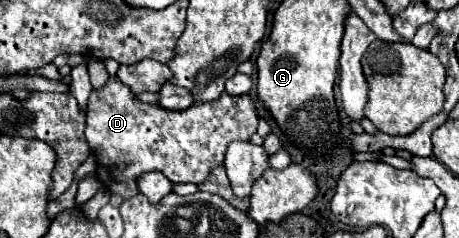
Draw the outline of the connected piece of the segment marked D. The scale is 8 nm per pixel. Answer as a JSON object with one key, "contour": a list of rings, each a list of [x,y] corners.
{"contour":[[[110,77],[108,83],[106,83],[100,91],[94,91],[94,93],[90,95],[90,99],[88,99],[86,131],[84,131],[84,133],[86,133],[86,141],[88,141],[90,149],[92,149],[94,155],[96,155],[96,177],[100,179],[102,187],[104,187],[108,193],[112,193],[112,195],[120,195],[120,197],[124,197],[124,199],[130,199],[130,197],[134,197],[134,195],[140,193],[140,189],[138,189],[138,177],[144,175],[144,173],[148,173],[148,171],[162,171],[164,175],[168,175],[168,179],[170,179],[172,183],[200,183],[200,181],[204,181],[204,179],[210,175],[210,171],[212,171],[214,167],[220,167],[220,165],[224,163],[224,155],[226,155],[228,145],[230,145],[232,141],[246,141],[246,139],[250,139],[250,135],[256,133],[256,127],[258,127],[258,115],[256,115],[256,109],[254,109],[254,105],[252,105],[250,95],[240,95],[240,97],[236,97],[236,95],[230,95],[230,93],[224,91],[216,101],[210,101],[210,103],[204,103],[204,105],[192,105],[192,107],[188,107],[188,109],[184,109],[184,111],[166,111],[166,109],[160,109],[158,105],[150,105],[150,103],[140,103],[140,101],[136,101],[134,95],[130,93],[130,89],[128,89],[124,83],[120,83],[118,77]]]}

